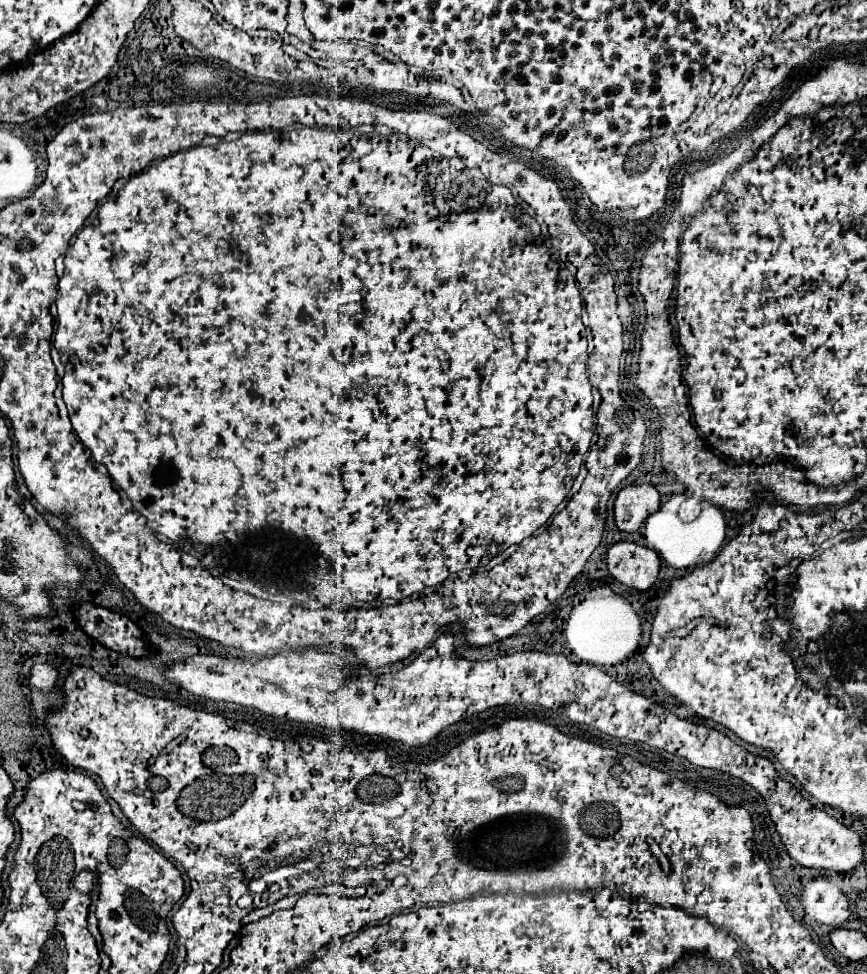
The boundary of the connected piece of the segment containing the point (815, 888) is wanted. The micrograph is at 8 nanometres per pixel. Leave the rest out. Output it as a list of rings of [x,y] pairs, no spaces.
[[[811,879],[801,891],[801,905],[815,921],[841,927],[849,919],[849,903],[841,889],[827,879]]]

